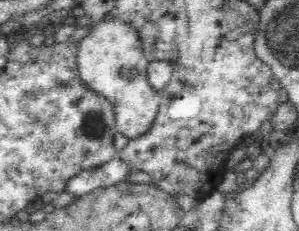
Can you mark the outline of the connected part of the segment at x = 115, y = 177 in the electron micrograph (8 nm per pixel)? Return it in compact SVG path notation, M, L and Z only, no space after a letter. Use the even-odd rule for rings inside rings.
M114 157L110 162L94 169L81 170L66 182L62 192L75 197L82 196L96 189L108 188L118 182L126 180L126 174L132 170L128 163Z

